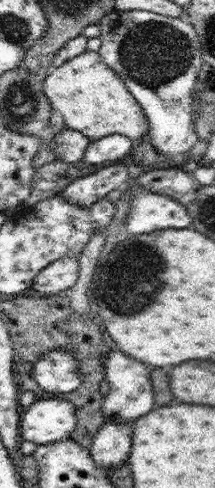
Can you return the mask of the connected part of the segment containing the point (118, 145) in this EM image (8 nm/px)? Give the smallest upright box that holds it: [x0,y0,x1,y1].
[82,133,135,165]

